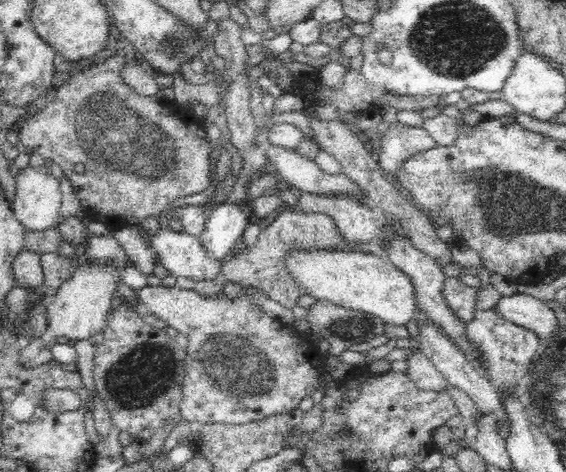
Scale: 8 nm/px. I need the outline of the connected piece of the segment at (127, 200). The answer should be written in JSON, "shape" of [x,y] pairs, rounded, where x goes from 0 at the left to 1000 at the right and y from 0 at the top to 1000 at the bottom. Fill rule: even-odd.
{"shape":[[[196,119],[186,125],[182,138],[175,133],[171,142],[157,144],[150,155],[131,157],[110,182],[102,184],[101,197],[83,225],[72,233],[60,233],[46,250],[46,256],[32,269],[32,297],[51,316],[51,322],[65,322],[65,326],[72,326],[78,335],[90,339],[92,345],[97,343],[108,354],[111,371],[124,383],[129,405],[140,419],[154,462],[170,462],[173,468],[182,466],[187,475],[191,470],[210,470],[210,475],[217,475],[217,481],[249,475],[263,458],[284,460],[306,424],[359,407],[378,381],[380,337],[376,337],[375,328],[383,318],[383,305],[376,299],[376,292],[369,292],[369,284],[362,282],[359,248],[348,246],[341,233],[309,214],[284,216],[270,203],[244,203],[233,195],[230,182],[217,180],[212,148],[228,127],[228,123],[221,121],[203,119],[200,123]],[[136,343],[145,343],[152,352],[148,367],[140,369],[129,362]]]}

